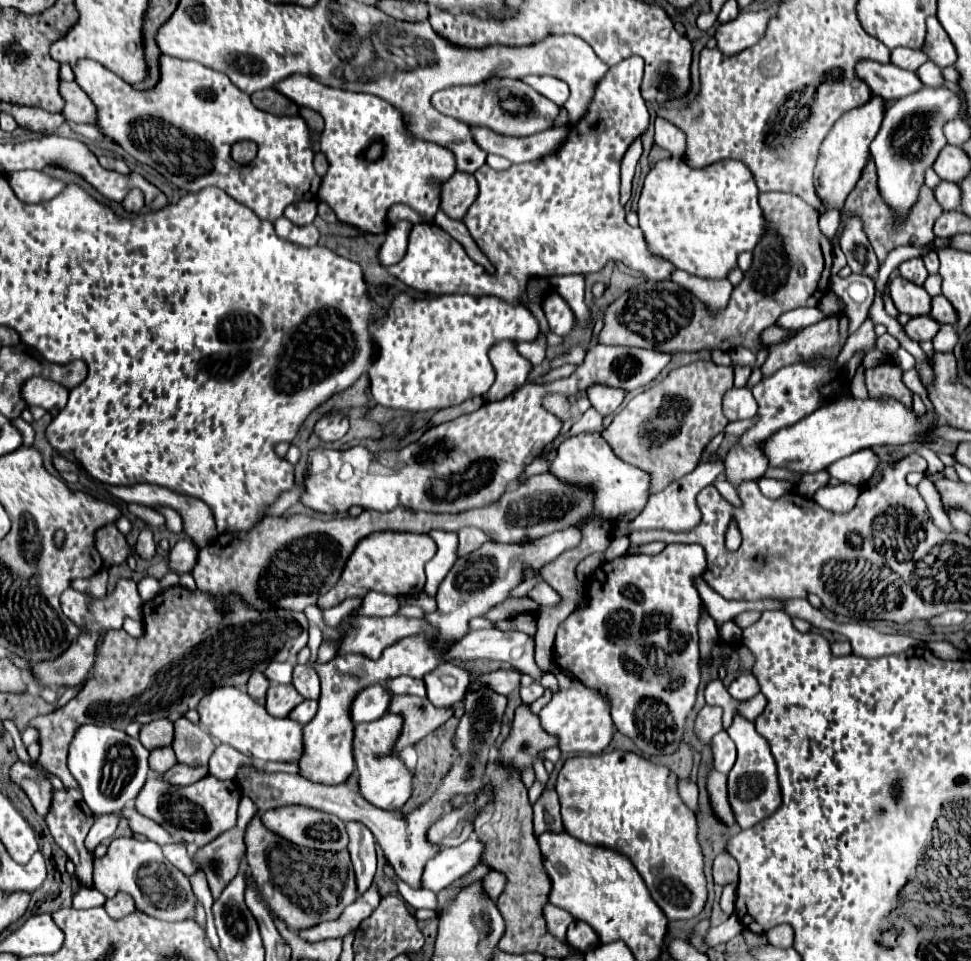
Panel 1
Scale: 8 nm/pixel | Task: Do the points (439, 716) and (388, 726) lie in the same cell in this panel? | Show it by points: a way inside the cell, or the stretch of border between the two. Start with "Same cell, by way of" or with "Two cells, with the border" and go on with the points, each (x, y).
Two cells, with the border (387, 714), (394, 714), (394, 716), (401, 716), (403, 718), (402, 729), (396, 738), (395, 746), (392, 750), (394, 754), (399, 754)

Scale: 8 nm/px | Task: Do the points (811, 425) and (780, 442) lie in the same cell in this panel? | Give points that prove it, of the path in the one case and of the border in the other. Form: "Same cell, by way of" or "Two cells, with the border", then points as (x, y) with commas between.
Same cell, by way of (796, 433)

